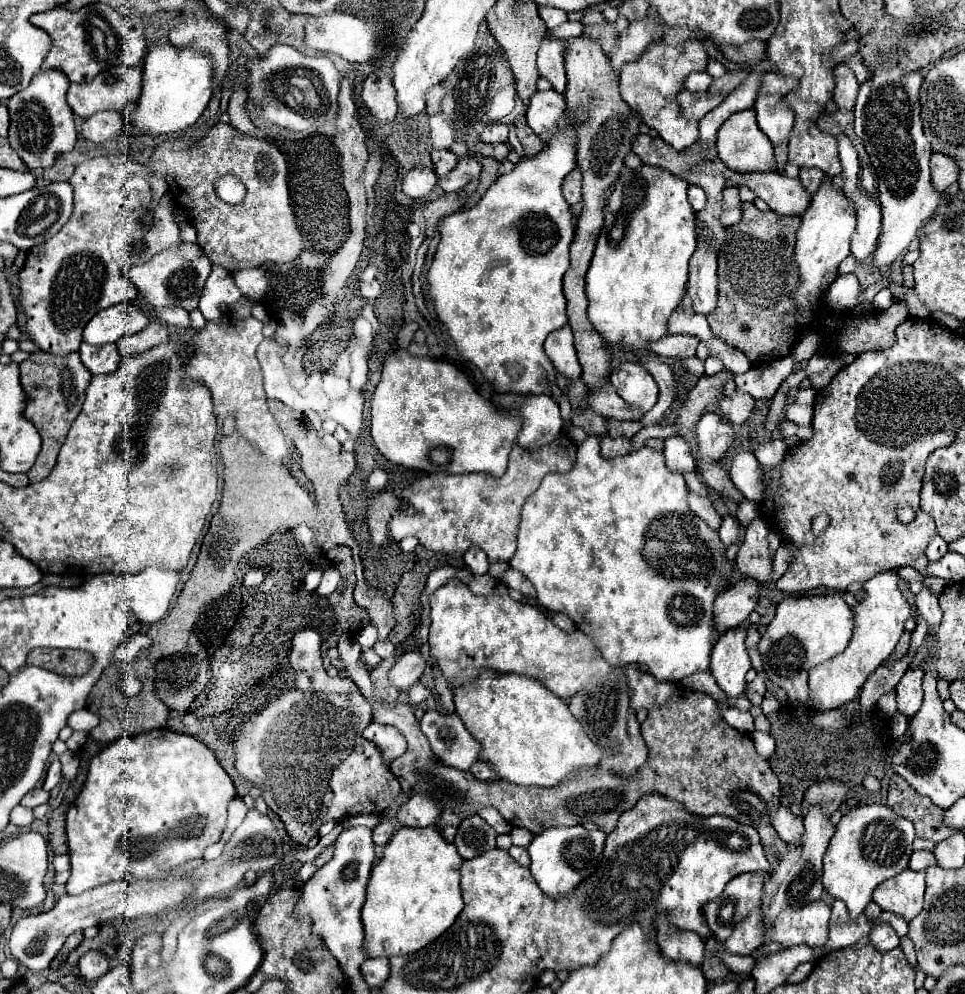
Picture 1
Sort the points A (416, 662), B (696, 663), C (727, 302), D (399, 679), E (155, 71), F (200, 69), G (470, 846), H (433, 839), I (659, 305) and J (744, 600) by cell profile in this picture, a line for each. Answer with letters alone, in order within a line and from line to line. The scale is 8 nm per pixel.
A D
B
C
E F
G
H
I
J

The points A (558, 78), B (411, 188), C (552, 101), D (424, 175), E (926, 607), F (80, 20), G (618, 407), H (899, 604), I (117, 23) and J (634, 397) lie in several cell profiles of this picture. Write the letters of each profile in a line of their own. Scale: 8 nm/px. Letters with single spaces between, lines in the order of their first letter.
A
B D
C
E
F I
G
H
J

